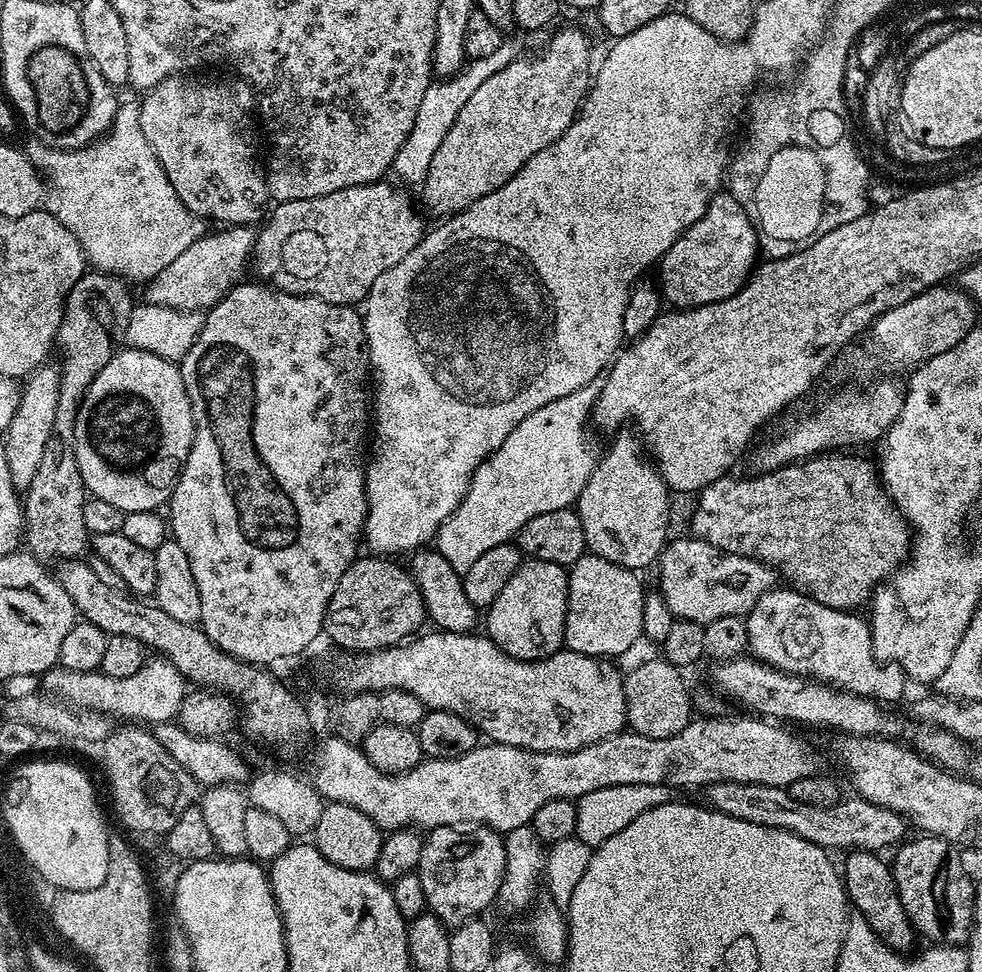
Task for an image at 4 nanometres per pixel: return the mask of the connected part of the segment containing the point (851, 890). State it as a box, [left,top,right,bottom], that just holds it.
[842,850,918,954]

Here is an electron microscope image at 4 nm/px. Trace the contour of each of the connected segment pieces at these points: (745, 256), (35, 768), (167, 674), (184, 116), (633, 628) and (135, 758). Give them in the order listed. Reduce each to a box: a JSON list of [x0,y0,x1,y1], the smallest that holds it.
[[658,194,758,310],[4,760,110,890],[43,658,190,726],[140,75,270,226],[564,554,646,658],[99,727,201,837]]

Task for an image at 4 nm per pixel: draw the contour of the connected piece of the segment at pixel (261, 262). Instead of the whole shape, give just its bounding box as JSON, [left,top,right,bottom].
[254,183,426,306]

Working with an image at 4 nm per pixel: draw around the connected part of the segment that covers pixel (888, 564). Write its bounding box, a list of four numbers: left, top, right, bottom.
[691,450,910,612]

